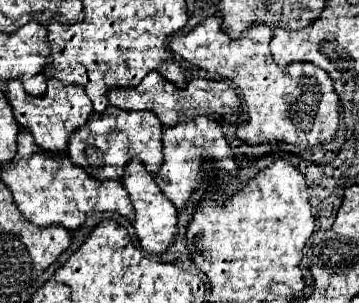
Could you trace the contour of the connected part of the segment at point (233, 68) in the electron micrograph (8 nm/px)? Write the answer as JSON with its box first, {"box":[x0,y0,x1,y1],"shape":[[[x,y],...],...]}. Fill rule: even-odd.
{"box":[170,16,338,146],"shape":[[[210,16],[210,18],[204,18],[188,34],[170,36],[170,48],[172,52],[188,60],[192,66],[204,68],[220,78],[228,78],[238,86],[242,104],[246,106],[246,112],[248,112],[248,120],[236,126],[236,136],[242,138],[244,142],[260,144],[268,140],[282,140],[298,146],[322,146],[324,142],[330,142],[334,132],[338,130],[338,94],[334,94],[336,90],[332,86],[332,80],[328,78],[328,74],[324,74],[324,70],[320,70],[318,66],[310,66],[308,62],[296,62],[292,68],[284,66],[284,70],[280,70],[280,66],[276,66],[272,58],[270,40],[272,40],[272,28],[260,22],[244,30],[244,34],[240,34],[238,40],[230,40],[230,36],[222,30],[220,18]]]}

